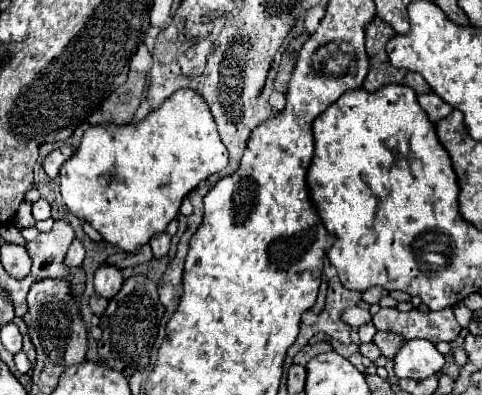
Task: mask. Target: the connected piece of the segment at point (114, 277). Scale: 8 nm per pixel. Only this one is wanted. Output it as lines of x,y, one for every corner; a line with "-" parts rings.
101,263
95,271
95,293
105,297
105,299
111,299
123,285
123,275
121,275
121,269
115,267
115,265
109,265
109,263

